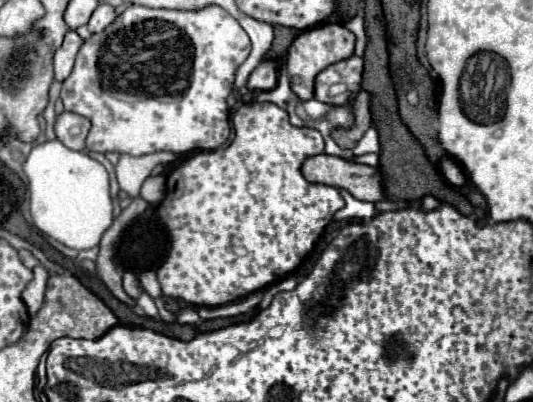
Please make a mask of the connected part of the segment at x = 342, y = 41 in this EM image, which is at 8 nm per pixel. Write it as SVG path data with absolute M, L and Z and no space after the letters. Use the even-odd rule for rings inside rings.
M324 24L324 26L304 30L292 42L292 46L288 48L286 70L288 70L288 76L292 78L292 92L300 100L312 100L314 98L314 80L316 80L318 72L328 68L330 64L336 64L340 60L350 58L354 54L354 44L356 44L354 34L348 28L340 26L340 24ZM296 78L300 78L300 82Z

